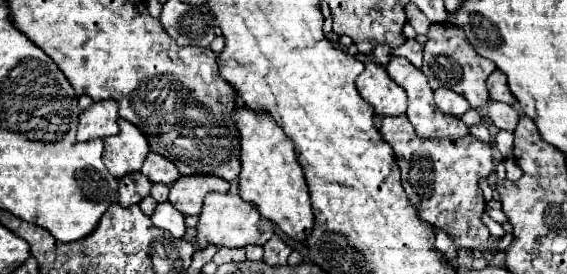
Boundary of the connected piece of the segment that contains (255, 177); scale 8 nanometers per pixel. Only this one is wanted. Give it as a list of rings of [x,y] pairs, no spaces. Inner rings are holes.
[[[246,105],[236,107],[232,111],[232,121],[236,121],[236,129],[240,133],[240,197],[244,201],[252,201],[260,209],[260,215],[274,221],[288,237],[304,241],[304,237],[312,231],[314,215],[292,141],[266,111],[252,111]]]

